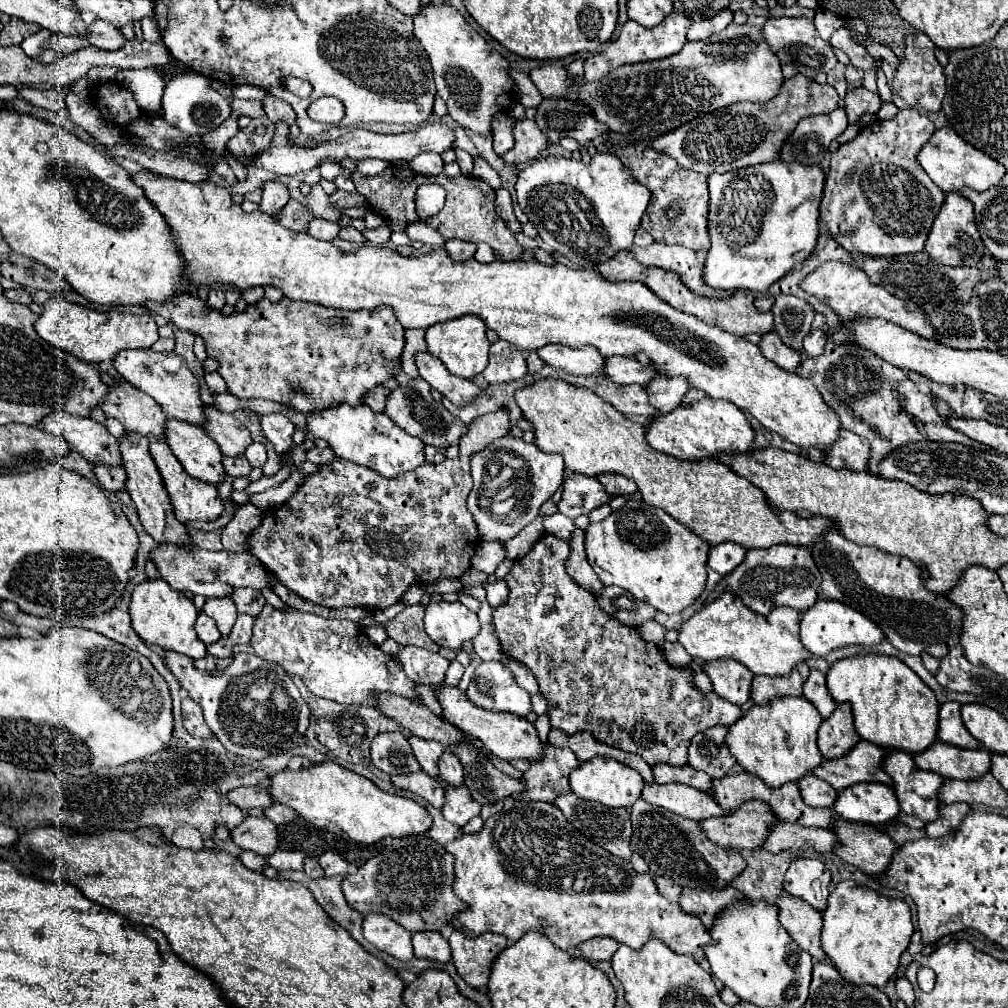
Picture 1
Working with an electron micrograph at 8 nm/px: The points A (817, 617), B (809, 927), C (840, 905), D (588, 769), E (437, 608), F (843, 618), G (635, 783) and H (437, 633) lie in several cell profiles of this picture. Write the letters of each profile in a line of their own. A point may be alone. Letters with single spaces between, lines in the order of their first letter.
A F
B
C
D G
E H

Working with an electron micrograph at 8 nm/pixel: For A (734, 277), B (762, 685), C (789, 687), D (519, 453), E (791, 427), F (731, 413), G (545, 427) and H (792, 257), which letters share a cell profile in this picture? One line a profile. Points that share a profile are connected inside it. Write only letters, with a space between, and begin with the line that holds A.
A H
B C
D
E
F
G

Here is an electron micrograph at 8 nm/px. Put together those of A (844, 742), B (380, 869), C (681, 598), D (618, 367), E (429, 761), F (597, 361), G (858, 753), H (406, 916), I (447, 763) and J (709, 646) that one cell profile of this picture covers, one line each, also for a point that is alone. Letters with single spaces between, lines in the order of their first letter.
A
B H
C
D
E
F
G
I
J

